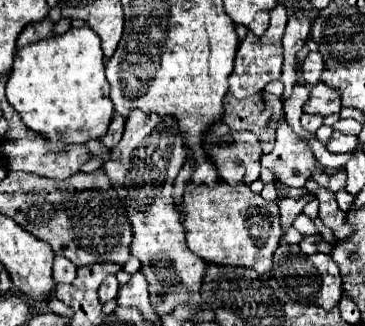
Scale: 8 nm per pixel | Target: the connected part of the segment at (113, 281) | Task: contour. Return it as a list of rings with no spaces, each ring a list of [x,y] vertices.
[[[110,275],[108,279],[104,279],[102,285],[100,285],[100,289],[98,289],[100,301],[102,301],[102,303],[112,301],[112,299],[116,297],[116,293],[118,293],[118,287],[120,287],[120,283],[118,283],[118,279],[116,279],[114,275]]]

